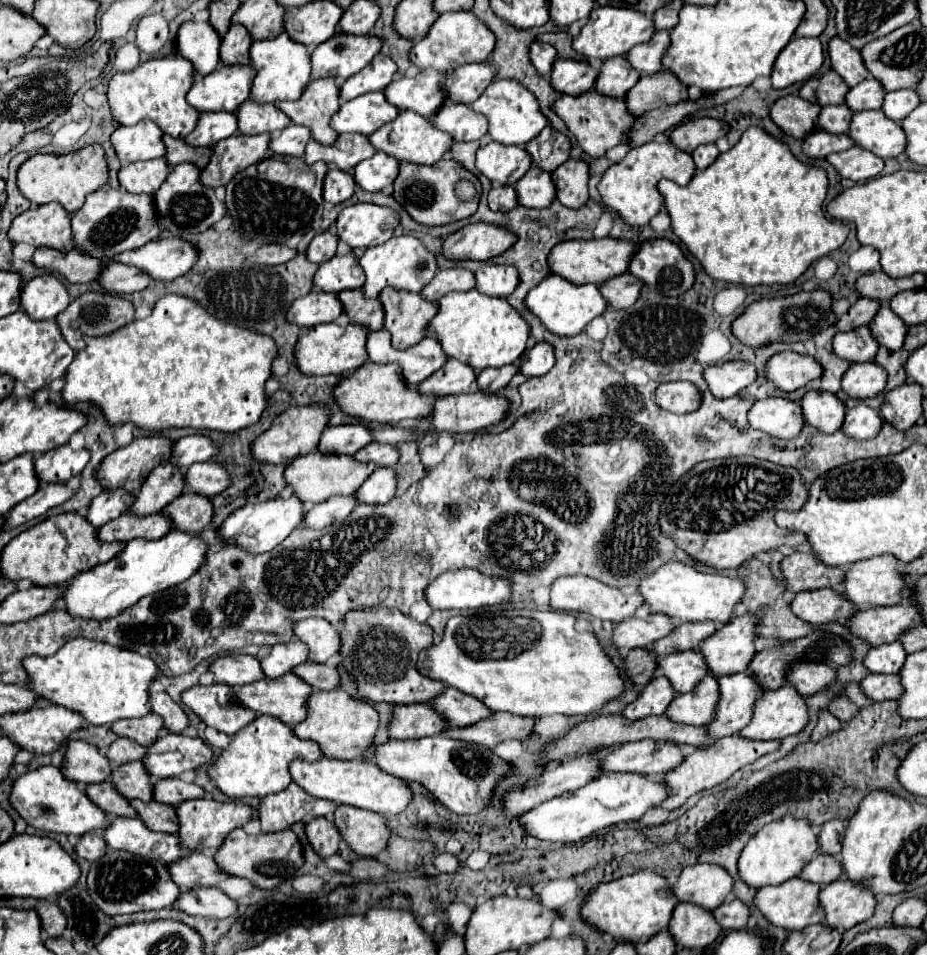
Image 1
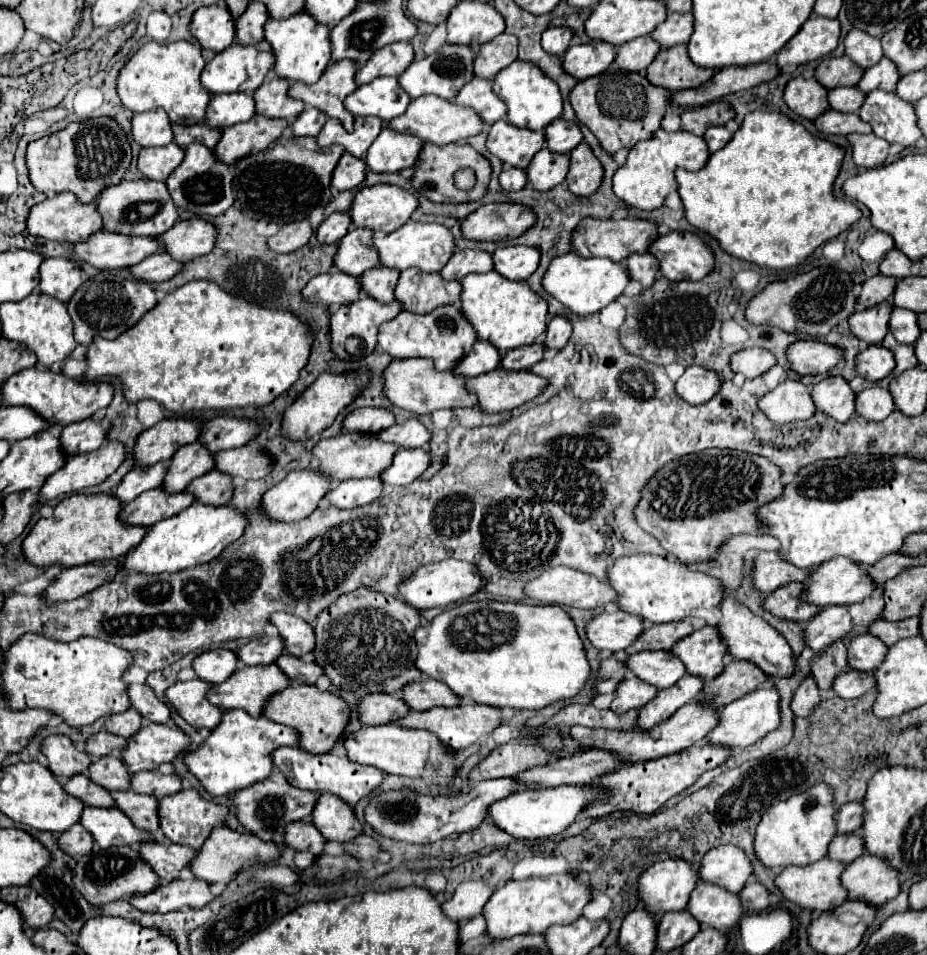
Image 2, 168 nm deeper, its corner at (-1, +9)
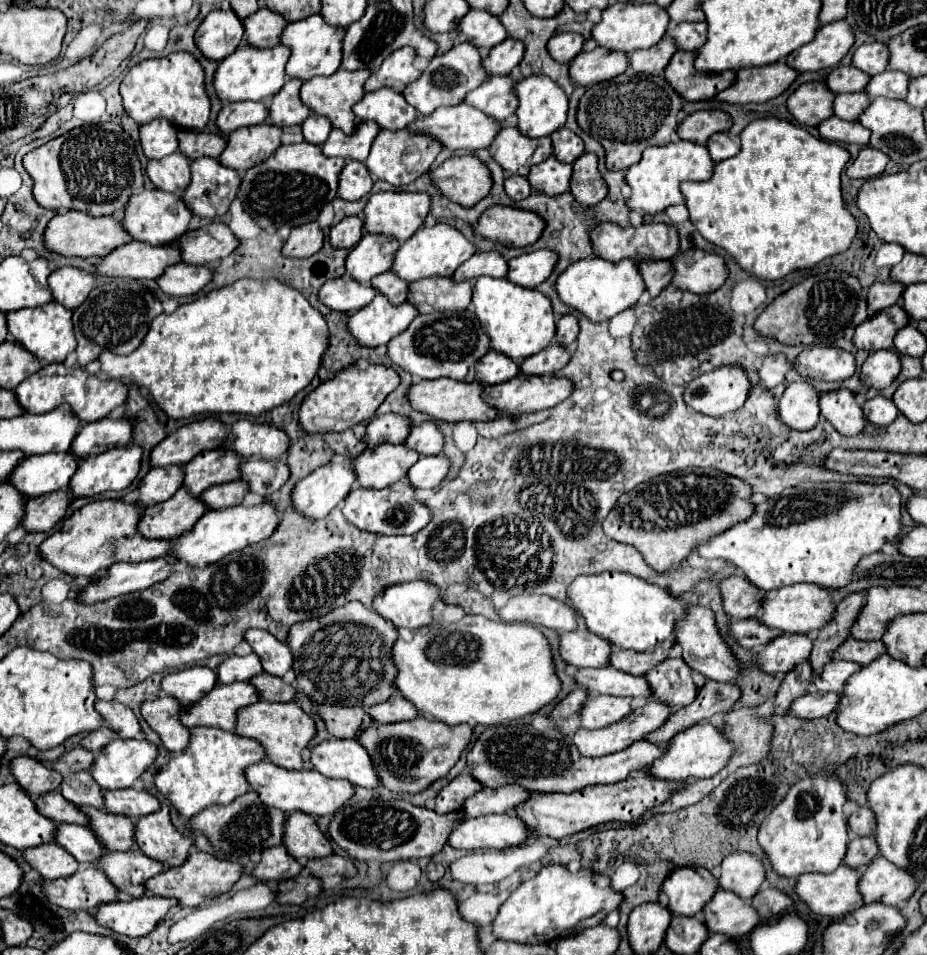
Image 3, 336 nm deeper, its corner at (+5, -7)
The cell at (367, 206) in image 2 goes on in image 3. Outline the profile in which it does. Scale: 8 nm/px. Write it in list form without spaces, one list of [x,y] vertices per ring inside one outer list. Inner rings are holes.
[[[378,192],[364,208],[364,228],[374,234],[394,234],[400,242],[408,240],[430,212],[426,192]]]

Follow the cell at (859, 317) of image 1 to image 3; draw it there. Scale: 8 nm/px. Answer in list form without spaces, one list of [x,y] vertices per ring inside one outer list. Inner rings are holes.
[[[874,282],[868,290],[868,308],[870,312],[880,312],[900,302],[904,292],[904,284],[898,282]]]

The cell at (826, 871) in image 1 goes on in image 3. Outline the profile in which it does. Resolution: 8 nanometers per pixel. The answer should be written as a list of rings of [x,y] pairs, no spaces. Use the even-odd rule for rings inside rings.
[[[864,836],[864,838],[854,838],[848,844],[848,852],[844,858],[844,864],[854,866],[854,868],[866,868],[878,854],[878,844],[874,836]]]

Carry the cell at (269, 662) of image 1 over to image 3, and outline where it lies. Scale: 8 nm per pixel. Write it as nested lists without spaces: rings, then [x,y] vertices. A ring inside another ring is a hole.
[[[252,652],[246,656],[228,656],[220,662],[220,666],[216,668],[216,678],[222,684],[232,684],[234,680],[250,680],[252,676],[260,674],[260,658]],[[220,672],[220,678],[218,678]]]

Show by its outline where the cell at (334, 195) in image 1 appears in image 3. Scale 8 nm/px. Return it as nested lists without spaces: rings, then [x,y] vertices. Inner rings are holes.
[[[350,160],[346,162],[344,170],[340,172],[340,188],[338,188],[338,196],[342,200],[360,200],[362,196],[366,196],[372,188],[372,178],[368,168],[358,162],[358,160]]]

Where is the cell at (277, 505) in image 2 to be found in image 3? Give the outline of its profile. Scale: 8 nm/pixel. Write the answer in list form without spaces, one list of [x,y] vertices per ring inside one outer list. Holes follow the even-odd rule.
[[[352,458],[340,464],[330,462],[296,484],[292,492],[292,504],[308,518],[324,518],[334,506],[338,506],[340,500],[346,498],[354,482],[356,472],[352,466]]]

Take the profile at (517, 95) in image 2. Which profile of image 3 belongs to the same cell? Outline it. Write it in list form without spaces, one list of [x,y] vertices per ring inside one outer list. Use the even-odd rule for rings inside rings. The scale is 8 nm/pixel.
[[[528,76],[522,78],[516,84],[516,96],[518,96],[518,128],[526,136],[540,138],[540,136],[550,136],[554,130],[562,128],[566,124],[566,114],[568,114],[568,96],[564,90],[550,80],[548,76]]]

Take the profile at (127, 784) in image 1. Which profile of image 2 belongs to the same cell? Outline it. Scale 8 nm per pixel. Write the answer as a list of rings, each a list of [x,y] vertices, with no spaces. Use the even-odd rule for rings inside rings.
[[[102,756],[88,768],[90,780],[108,788],[108,790],[128,790],[130,772],[118,756]]]

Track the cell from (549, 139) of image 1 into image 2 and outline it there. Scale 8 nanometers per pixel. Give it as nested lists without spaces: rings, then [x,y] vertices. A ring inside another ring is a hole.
[[[558,118],[546,128],[546,146],[550,152],[568,154],[578,146],[578,142],[582,142],[582,132],[574,122]]]

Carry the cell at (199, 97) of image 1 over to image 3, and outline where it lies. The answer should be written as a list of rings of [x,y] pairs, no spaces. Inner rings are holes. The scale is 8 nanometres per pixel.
[[[250,44],[238,46],[236,52],[226,56],[226,60],[222,60],[218,64],[218,70],[214,76],[214,86],[216,86],[218,96],[224,102],[240,102],[240,100],[270,102],[272,96],[286,82],[284,66],[288,62],[288,56],[290,56],[290,50],[284,44],[278,44],[274,48],[258,48],[258,46],[250,46]]]

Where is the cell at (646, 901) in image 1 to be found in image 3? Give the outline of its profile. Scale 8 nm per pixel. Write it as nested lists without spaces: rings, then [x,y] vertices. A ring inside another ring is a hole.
[[[678,868],[662,884],[666,906],[672,914],[696,916],[718,890],[718,878],[706,868]]]

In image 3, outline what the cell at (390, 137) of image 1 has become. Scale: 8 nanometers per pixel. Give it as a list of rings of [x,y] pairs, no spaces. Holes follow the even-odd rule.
[[[458,104],[458,106],[450,106],[450,108],[438,108],[432,116],[418,116],[408,130],[412,132],[428,132],[430,136],[440,138],[440,142],[446,148],[452,150],[468,150],[468,152],[476,152],[480,148],[488,148],[492,144],[492,140],[496,138],[498,130],[500,130],[500,122],[490,118],[488,114],[480,112],[478,108],[470,106],[470,104]]]

